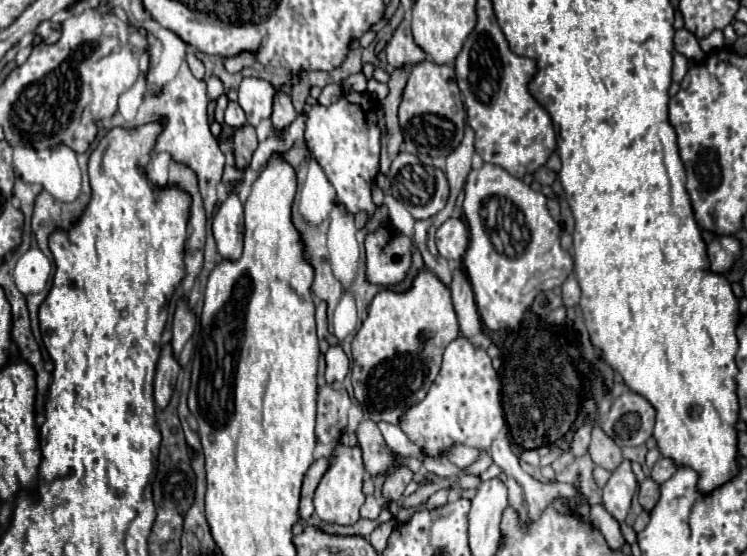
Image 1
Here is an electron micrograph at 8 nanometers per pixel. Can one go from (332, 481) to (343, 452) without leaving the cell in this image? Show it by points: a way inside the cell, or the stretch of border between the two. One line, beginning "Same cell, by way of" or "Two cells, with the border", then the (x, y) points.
Same cell, by way of (337, 467)

